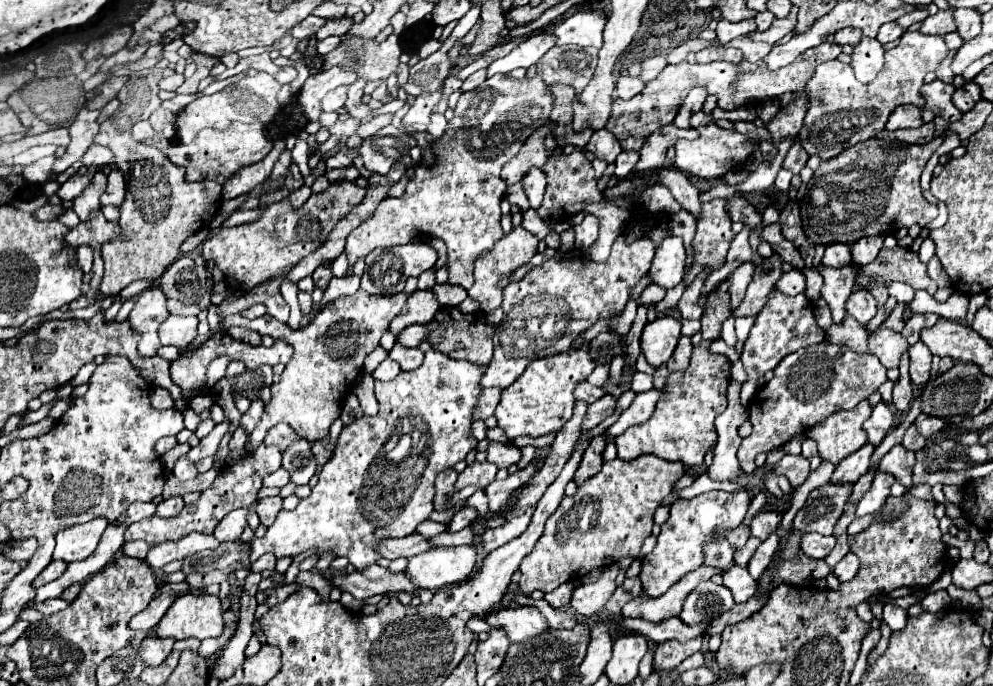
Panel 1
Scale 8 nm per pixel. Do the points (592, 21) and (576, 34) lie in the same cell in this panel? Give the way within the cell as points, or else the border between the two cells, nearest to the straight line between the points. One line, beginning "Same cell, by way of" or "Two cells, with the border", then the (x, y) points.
Same cell, by way of (584, 29)

